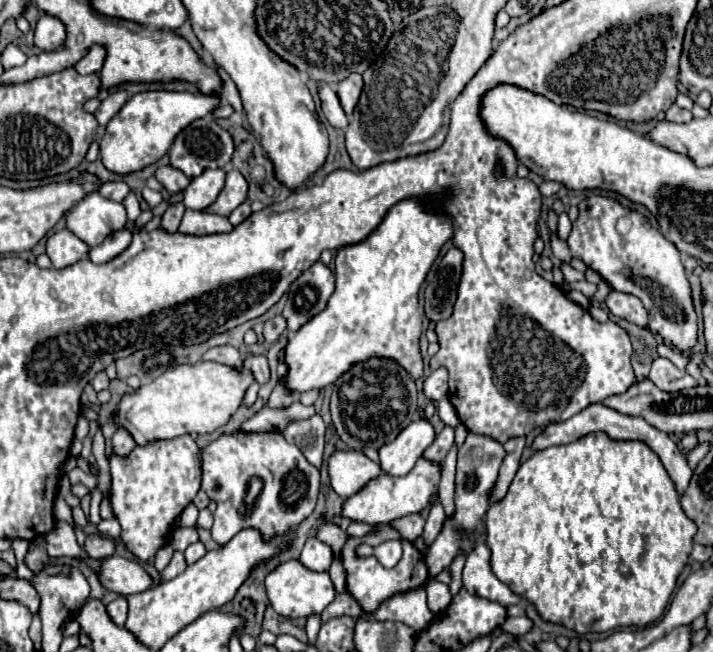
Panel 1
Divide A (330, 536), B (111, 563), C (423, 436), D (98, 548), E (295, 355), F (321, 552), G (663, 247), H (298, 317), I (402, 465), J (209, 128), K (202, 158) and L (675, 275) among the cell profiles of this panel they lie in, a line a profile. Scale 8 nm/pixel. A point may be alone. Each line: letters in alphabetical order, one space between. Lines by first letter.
A
B
C I
D
E
F
G L
H
J K

